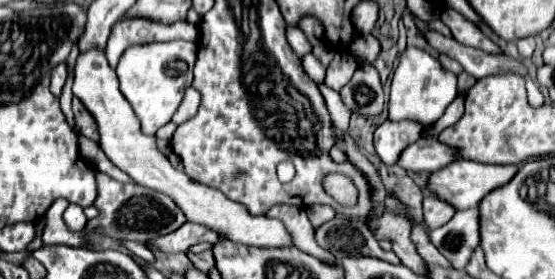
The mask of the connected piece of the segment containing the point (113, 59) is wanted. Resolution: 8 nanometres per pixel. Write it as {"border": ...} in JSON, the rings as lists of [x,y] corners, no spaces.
{"border":[[[125,18],[119,20],[105,46],[105,56],[111,68],[117,68],[121,54],[137,44],[151,44],[151,42],[169,42],[169,40],[199,40],[199,28],[191,22],[177,22],[173,26],[157,26],[153,22],[143,22],[139,18]]]}

